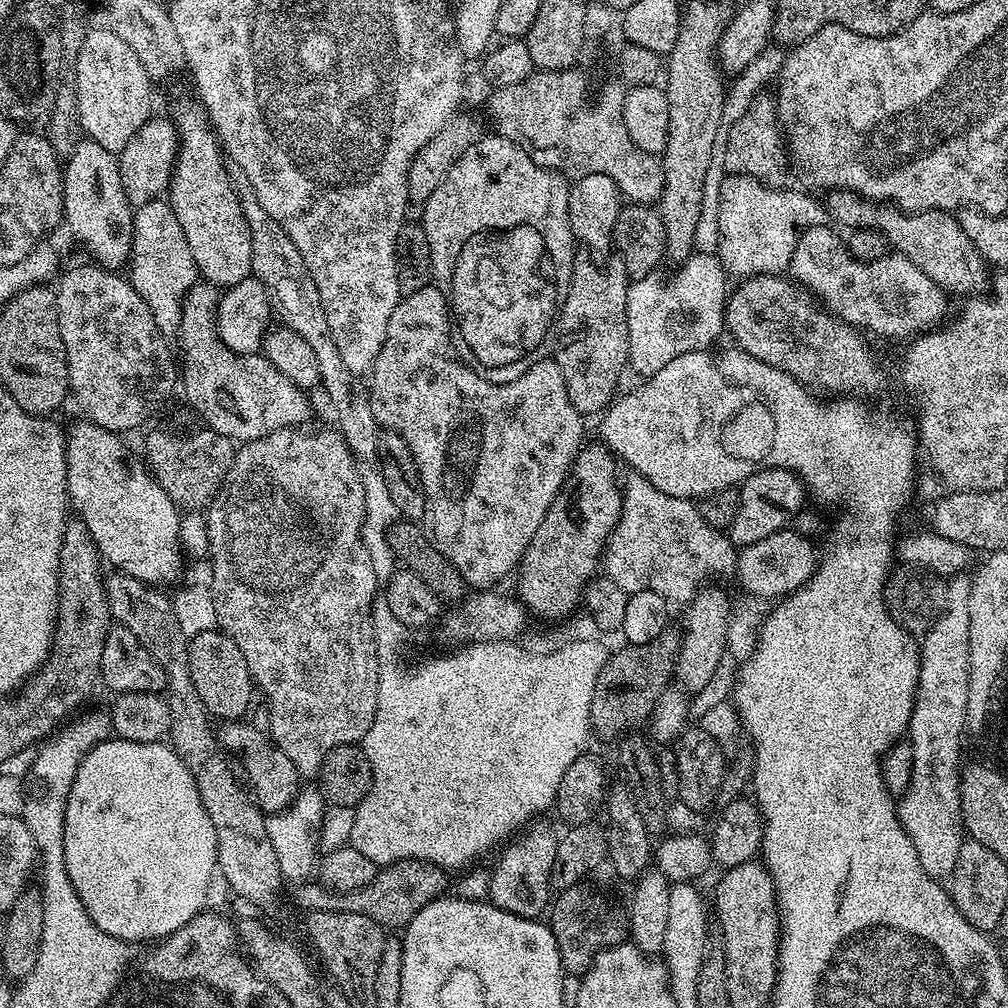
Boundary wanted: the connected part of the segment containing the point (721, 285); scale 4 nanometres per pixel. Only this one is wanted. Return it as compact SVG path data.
M694 252L677 268L676 274L663 282L653 272L628 287L626 302L628 368L636 377L648 379L682 354L707 351L724 330L727 302L727 271L715 254Z

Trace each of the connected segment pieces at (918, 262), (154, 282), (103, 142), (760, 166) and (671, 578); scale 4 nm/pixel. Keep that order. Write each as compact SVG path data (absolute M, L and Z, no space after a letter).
M844 194L829 196L832 197L829 198L828 202L826 201L826 211L832 220L836 219L842 227L846 228L845 230L873 228L880 231L895 251L902 253L906 258L910 258L910 262L914 262L914 266L918 266L918 270L925 272L937 286L944 289L945 293L968 292L964 294L972 294L983 289L980 288L983 284L985 287L985 257L980 255L976 249L976 243L969 238L964 227L960 225L959 219L951 211L931 208L925 212L905 212L904 209L896 207L891 202L873 202L867 198L849 198Z
M157 198L139 205L132 217L132 254L126 265L134 290L146 302L150 314L154 314L154 326L165 338L179 333L183 318L184 298L198 281L194 254L190 254L190 242L178 226L178 218L167 199Z
M108 26L89 27L74 67L80 125L84 128L84 136L107 152L119 154L126 142L130 142L130 138L134 138L134 134L138 134L140 127L153 115L153 77L148 76L138 55Z
M756 94L746 114L730 130L725 166L731 175L749 176L769 188L783 189L789 183L790 157L776 118L776 101L771 95L766 95Z
M627 471L627 476L622 480L622 498L623 506L620 510L620 520L616 525L616 528L612 535L610 535L608 543L604 551L603 567L607 574L607 577L616 582L618 586L622 587L624 592L628 595L641 592L642 590L650 590L651 593L660 594L669 603L675 604L675 602L681 602L681 604L687 603L689 600L695 596L697 590L699 589L700 583L703 583L707 576L712 576L717 572L718 575L724 576L727 574L735 573L736 570L736 557L738 555L737 549L734 547L731 540L728 539L727 535L721 534L717 529L709 526L708 523L702 518L700 514L699 507L687 497L680 497L674 495L668 495L662 490L658 490L648 479L638 472Z

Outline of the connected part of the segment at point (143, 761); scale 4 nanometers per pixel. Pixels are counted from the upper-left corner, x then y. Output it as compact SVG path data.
M109 738L88 751L87 758L78 770L76 781L70 786L70 798L66 802L64 811L64 861L66 862L66 874L86 914L94 922L94 926L98 926L98 930L102 930L106 935L116 936L120 940L159 941L190 922L205 907L204 899L208 896L208 883L212 880L212 872L214 876L217 871L214 826L202 806L202 798L194 786L194 778L190 778L186 766L177 758L176 753L167 743L139 744L138 742L126 742L119 738Z

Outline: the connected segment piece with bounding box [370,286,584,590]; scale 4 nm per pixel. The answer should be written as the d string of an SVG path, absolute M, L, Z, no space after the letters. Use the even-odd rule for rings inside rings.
M429 286L401 298L394 306L394 314L390 314L384 345L370 369L370 377L372 376L370 397L374 418L379 427L399 434L412 451L413 458L416 459L416 471L424 490L426 521L428 520L426 528L430 533L433 546L456 567L458 574L462 574L465 585L469 589L488 590L496 586L503 576L510 575L509 577L511 577L519 569L520 559L526 554L546 510L552 505L554 498L564 487L565 480L568 479L572 462L582 447L580 439L584 436L584 424L580 421L583 420L581 412L574 410L574 406L566 394L566 382L562 378L562 370L558 370L555 359L540 360L534 366L530 366L530 370L526 370L516 380L505 384L492 384L468 367L463 359L455 360L452 357L451 335L453 336L450 331L450 309L439 288Z

